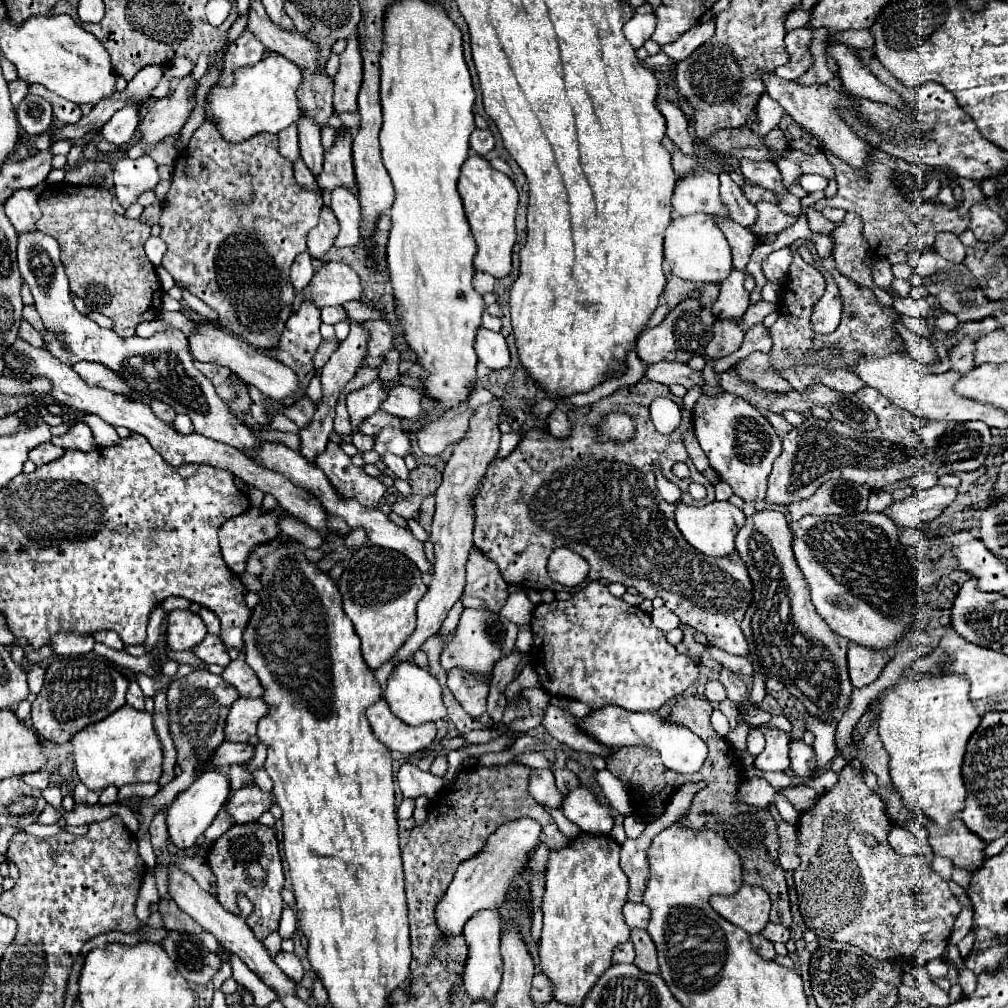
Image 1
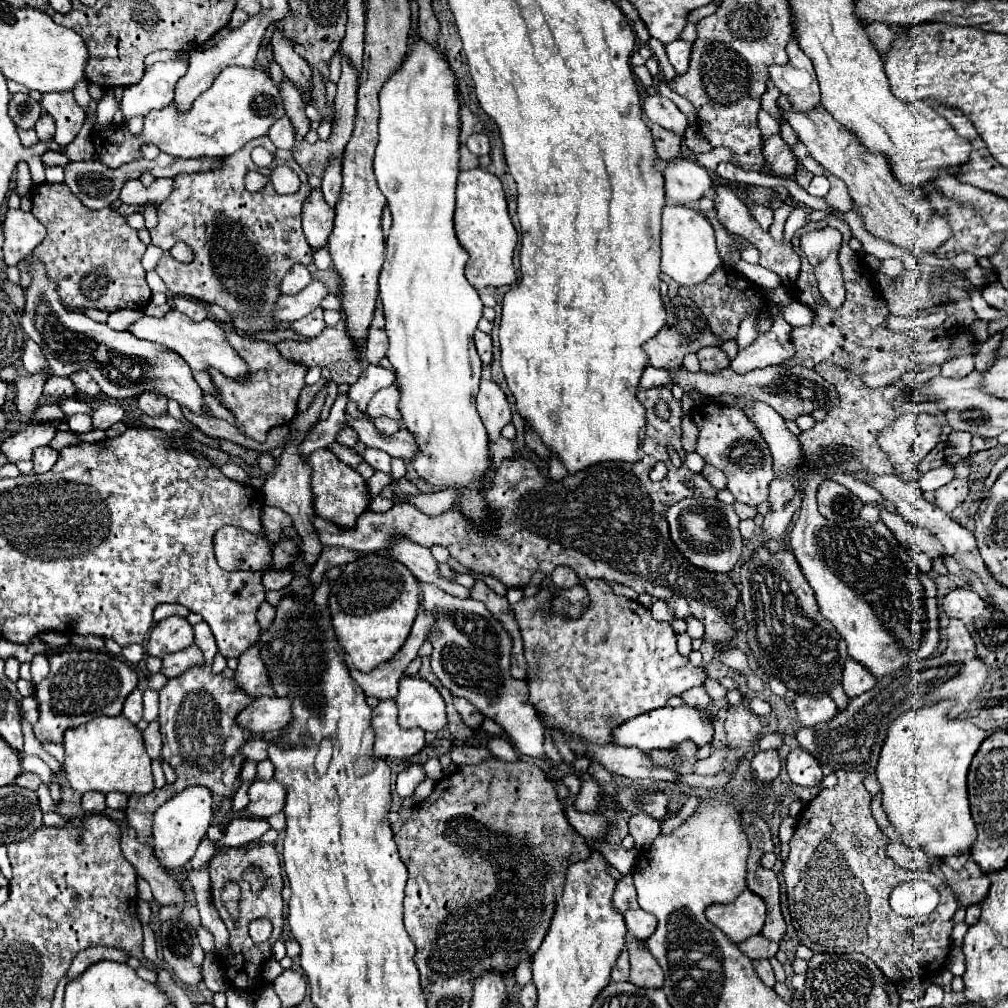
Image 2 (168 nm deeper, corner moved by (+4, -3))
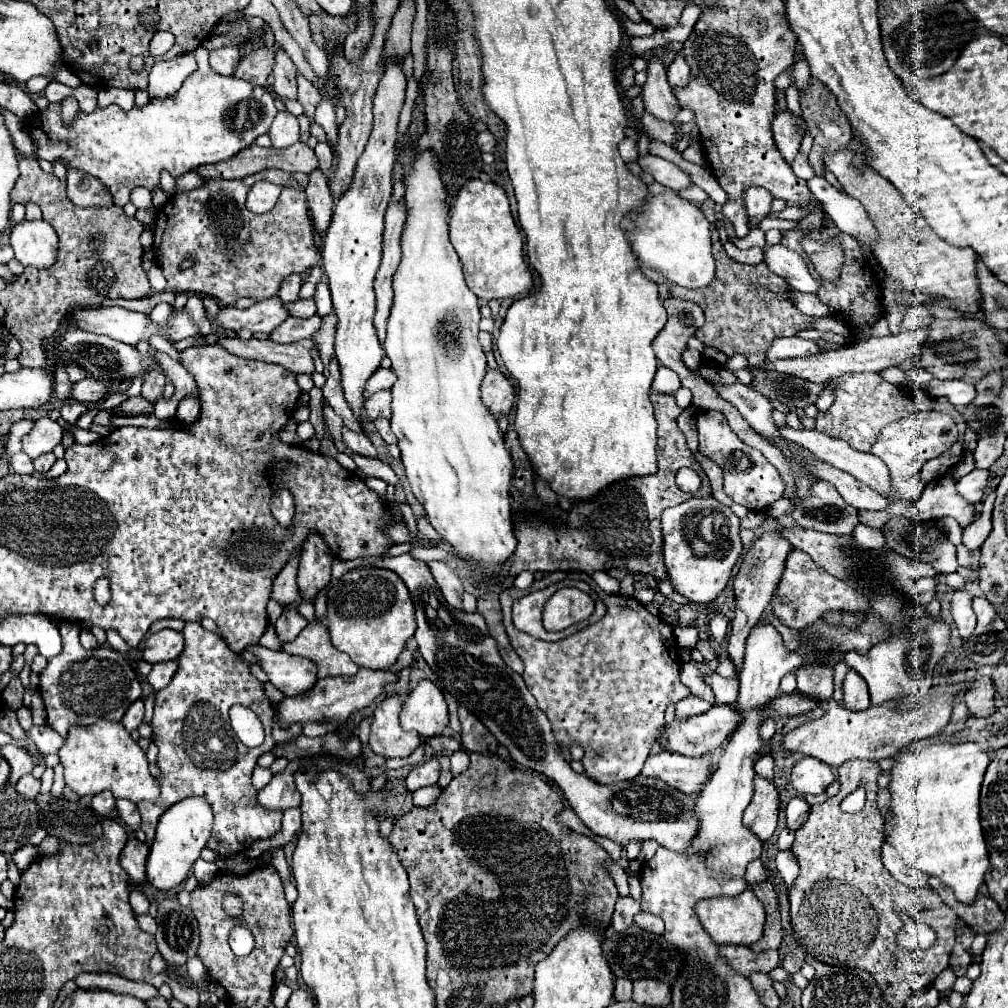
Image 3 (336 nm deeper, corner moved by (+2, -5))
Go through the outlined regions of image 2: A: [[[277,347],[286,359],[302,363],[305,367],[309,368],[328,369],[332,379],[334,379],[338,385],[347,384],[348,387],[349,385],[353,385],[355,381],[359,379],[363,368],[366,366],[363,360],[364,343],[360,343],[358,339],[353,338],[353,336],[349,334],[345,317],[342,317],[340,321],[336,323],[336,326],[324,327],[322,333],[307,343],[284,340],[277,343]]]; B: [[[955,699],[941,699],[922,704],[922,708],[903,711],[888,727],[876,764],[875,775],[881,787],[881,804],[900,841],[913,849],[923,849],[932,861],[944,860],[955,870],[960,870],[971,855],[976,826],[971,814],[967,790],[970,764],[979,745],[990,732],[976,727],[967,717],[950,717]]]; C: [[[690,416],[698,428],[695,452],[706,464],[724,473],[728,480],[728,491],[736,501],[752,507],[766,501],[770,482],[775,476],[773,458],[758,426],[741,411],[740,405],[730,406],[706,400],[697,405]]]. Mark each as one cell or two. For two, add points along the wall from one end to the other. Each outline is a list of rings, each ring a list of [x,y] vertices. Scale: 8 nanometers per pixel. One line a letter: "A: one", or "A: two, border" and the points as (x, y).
A: one
B: one
C: one

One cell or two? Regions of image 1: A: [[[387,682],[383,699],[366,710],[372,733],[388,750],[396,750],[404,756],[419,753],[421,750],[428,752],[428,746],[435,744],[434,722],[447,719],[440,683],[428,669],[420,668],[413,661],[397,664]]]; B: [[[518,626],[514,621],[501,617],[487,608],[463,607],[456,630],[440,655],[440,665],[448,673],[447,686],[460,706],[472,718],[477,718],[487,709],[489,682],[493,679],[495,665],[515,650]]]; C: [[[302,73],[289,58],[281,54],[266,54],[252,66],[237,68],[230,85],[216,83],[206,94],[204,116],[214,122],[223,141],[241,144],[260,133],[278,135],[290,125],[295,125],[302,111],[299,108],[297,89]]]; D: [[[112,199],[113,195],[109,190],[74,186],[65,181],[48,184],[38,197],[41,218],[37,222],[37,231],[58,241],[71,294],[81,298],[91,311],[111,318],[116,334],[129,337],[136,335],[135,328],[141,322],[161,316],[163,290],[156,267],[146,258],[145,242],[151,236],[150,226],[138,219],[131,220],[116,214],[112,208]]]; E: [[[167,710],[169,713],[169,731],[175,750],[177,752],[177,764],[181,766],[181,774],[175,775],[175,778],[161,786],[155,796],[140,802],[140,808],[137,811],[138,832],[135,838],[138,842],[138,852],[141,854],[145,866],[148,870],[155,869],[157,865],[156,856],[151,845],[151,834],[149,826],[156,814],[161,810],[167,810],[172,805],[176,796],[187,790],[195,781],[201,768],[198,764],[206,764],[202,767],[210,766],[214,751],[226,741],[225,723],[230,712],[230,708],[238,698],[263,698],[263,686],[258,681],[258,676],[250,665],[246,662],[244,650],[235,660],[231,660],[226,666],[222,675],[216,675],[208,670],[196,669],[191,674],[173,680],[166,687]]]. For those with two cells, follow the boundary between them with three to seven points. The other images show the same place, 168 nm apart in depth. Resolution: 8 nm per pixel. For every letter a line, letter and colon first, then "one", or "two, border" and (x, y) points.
A: two, border (382, 699), (395, 715), (409, 725), (417, 725), (425, 721), (433, 723)
B: two, border (447, 672), (453, 667), (460, 667), (475, 676), (488, 680)
C: one
D: one
E: two, border (220, 675), (237, 691), (240, 697)

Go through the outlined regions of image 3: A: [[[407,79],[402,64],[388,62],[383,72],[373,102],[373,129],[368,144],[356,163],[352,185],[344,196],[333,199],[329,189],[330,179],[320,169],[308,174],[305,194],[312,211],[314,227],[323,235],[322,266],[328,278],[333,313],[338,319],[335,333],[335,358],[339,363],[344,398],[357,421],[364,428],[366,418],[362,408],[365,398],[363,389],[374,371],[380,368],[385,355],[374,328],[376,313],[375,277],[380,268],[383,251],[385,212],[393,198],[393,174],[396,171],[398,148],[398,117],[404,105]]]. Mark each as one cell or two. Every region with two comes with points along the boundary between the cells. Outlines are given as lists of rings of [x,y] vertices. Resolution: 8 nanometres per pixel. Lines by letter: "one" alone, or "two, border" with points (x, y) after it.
A: two, border (335, 200), (332, 216), (324, 234)

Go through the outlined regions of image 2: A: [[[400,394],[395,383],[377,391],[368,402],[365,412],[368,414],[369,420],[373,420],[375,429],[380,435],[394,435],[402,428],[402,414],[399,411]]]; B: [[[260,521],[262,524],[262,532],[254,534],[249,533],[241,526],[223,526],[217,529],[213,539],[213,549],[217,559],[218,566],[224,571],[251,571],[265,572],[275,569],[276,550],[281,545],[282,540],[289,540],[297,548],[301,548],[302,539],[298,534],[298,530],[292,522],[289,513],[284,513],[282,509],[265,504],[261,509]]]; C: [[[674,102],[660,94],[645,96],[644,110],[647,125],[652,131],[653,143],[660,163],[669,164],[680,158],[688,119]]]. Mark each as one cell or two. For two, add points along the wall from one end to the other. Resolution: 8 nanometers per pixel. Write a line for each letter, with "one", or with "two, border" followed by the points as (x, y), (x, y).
A: two, border (373, 420), (377, 416), (384, 415), (400, 423)
B: one
C: two, border (647, 120), (649, 119), (681, 137)

